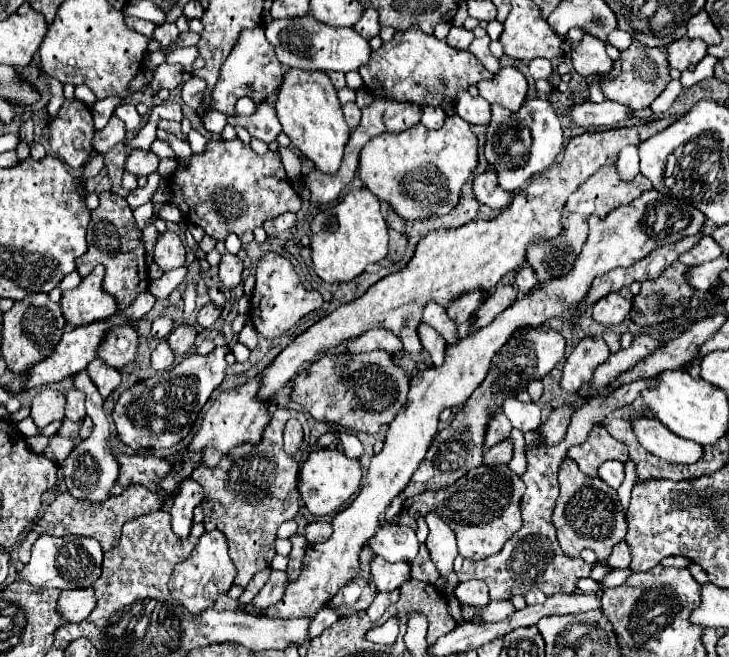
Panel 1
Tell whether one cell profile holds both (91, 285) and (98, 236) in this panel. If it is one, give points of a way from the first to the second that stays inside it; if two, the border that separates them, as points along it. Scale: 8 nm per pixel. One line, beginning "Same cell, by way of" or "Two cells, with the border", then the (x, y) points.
Two cells, with the border (83, 279), (89, 276), (97, 265), (104, 266), (103, 289), (116, 299), (119, 311)

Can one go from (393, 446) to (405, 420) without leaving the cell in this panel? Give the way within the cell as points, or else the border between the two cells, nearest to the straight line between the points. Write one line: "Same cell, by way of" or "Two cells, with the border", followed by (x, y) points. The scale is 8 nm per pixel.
Same cell, by way of (404, 433)

